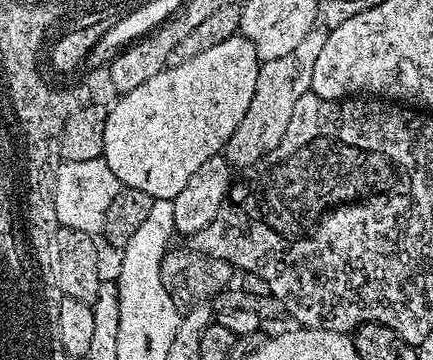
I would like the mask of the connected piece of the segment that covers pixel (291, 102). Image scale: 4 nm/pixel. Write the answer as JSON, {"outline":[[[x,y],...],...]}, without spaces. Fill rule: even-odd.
{"outline":[[[315,28],[300,40],[297,48],[292,48],[285,56],[276,60],[262,62],[256,76],[256,92],[252,92],[252,104],[248,104],[248,112],[244,112],[244,120],[232,132],[226,142],[224,157],[231,167],[249,168],[255,166],[265,154],[272,152],[280,140],[284,140],[284,132],[288,132],[288,120],[292,120],[292,112],[296,109],[296,100],[300,96],[311,93],[312,68],[316,68],[316,59],[320,57],[320,48],[324,48],[327,31]]]}

